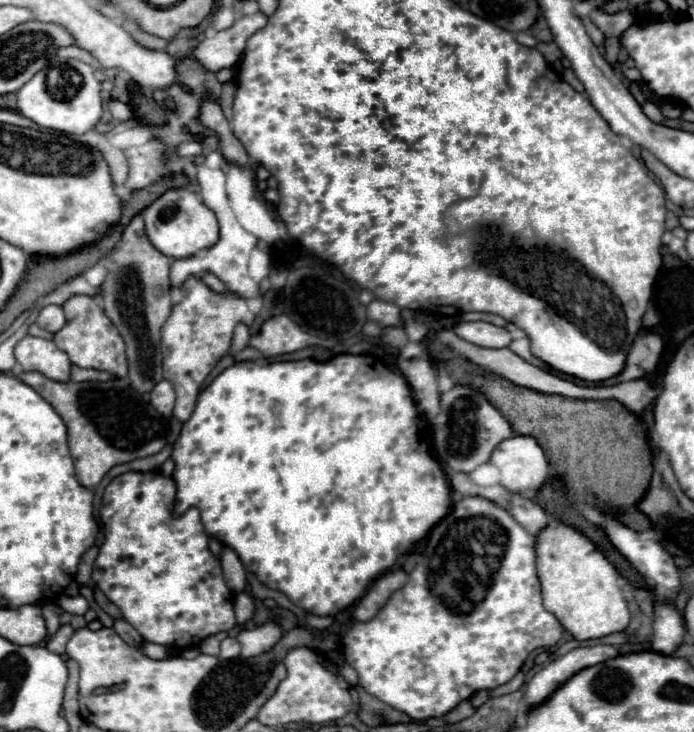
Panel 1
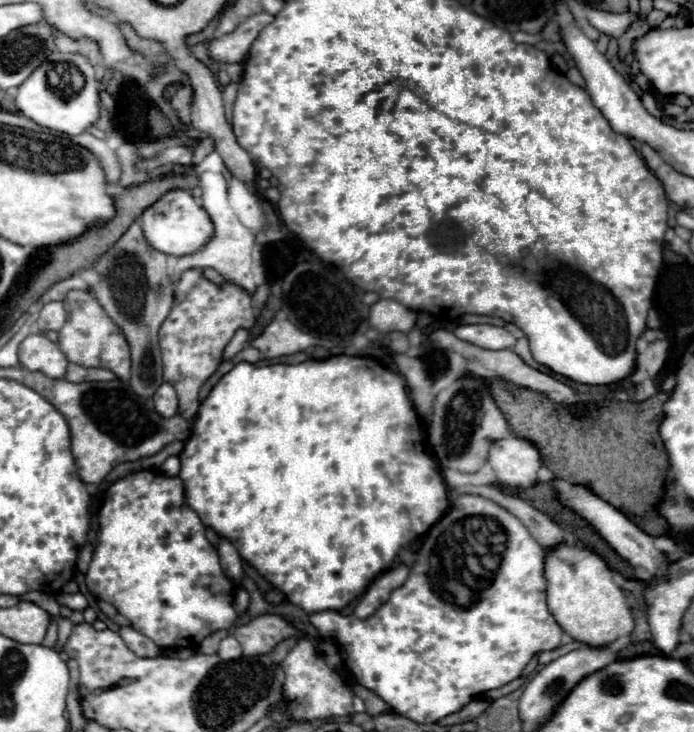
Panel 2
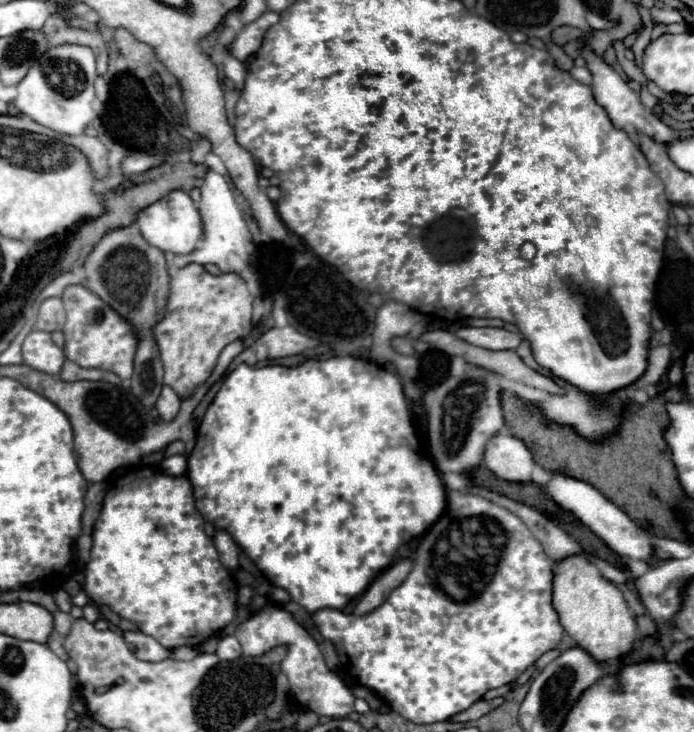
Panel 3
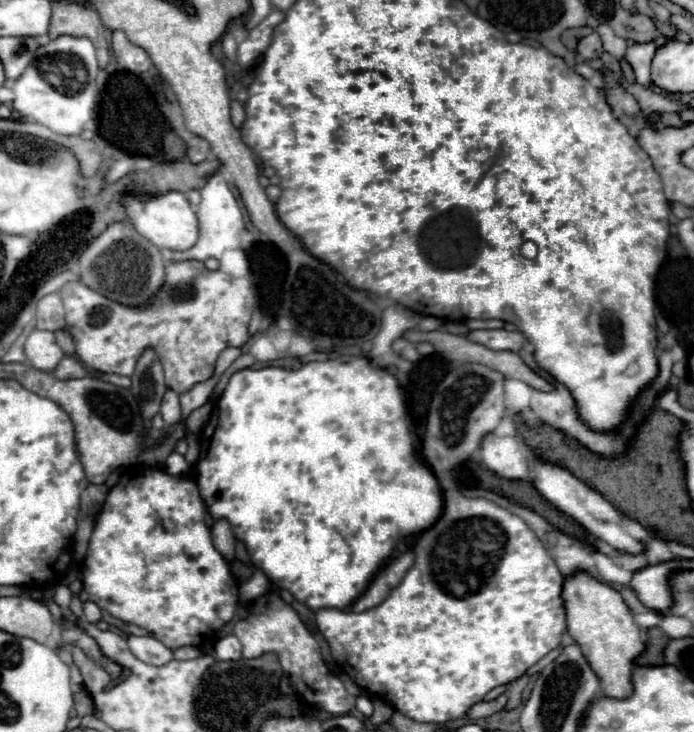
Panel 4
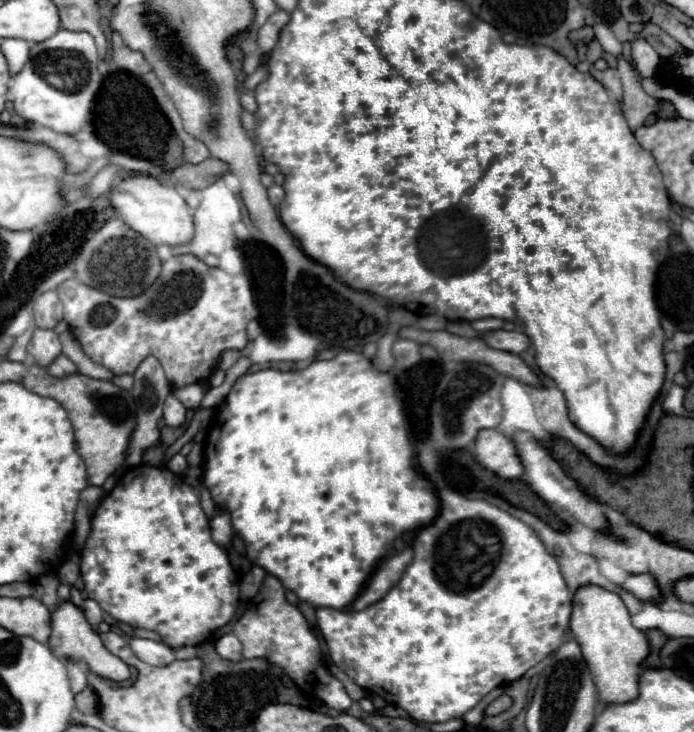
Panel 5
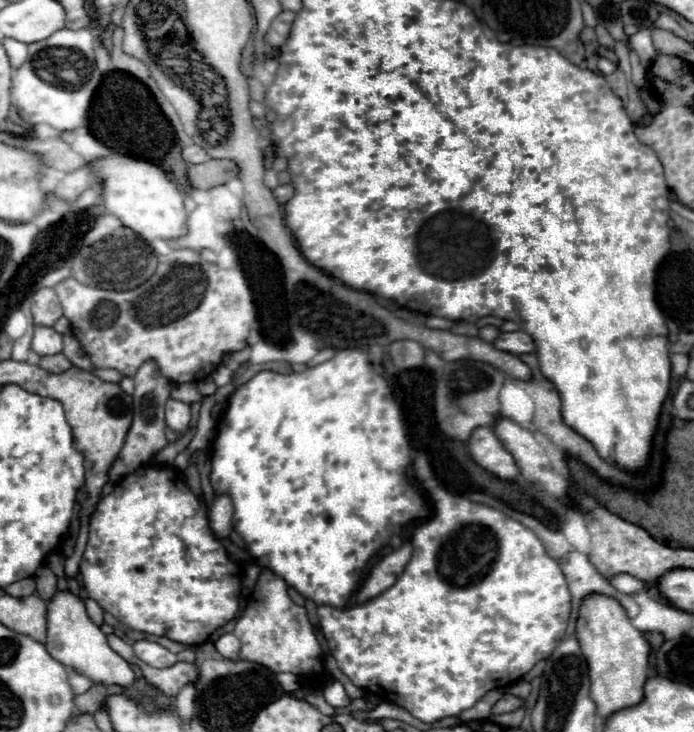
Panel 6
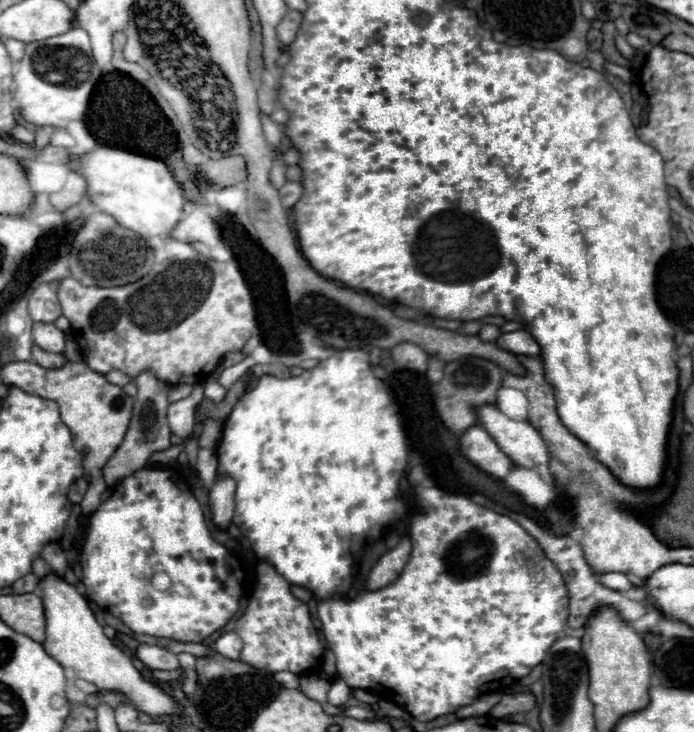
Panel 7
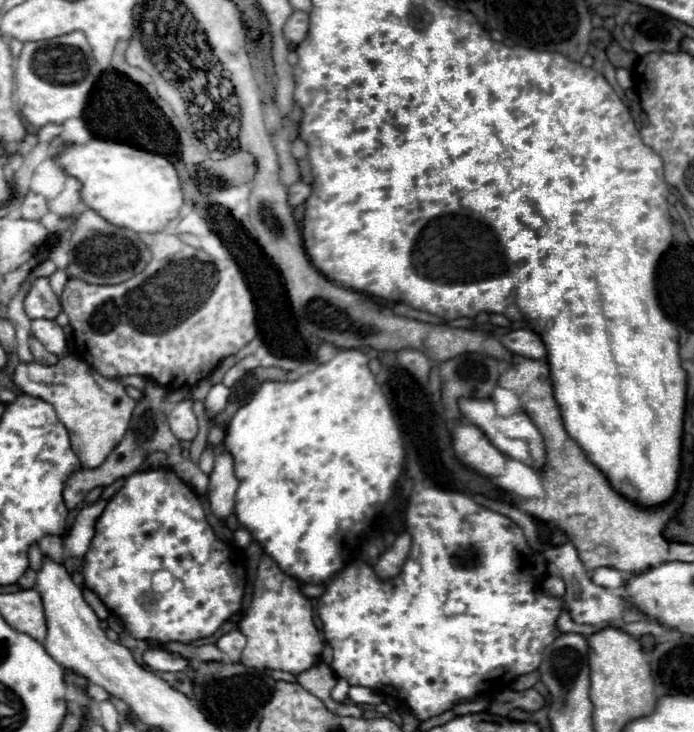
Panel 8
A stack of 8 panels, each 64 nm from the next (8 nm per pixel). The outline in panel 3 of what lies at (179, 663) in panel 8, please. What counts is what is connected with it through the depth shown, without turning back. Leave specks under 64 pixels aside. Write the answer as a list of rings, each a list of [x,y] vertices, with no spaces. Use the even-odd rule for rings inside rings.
[[[124,632],[124,640],[132,654],[144,662],[162,662],[170,658],[170,650],[142,632]]]

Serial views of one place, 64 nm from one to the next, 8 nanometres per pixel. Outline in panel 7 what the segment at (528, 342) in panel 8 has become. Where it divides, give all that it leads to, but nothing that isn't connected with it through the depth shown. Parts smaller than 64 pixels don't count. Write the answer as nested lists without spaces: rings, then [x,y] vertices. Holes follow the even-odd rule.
[[[516,330],[516,332],[508,332],[502,334],[496,344],[512,354],[524,354],[524,356],[540,356],[540,346],[534,340],[534,336],[526,330]]]

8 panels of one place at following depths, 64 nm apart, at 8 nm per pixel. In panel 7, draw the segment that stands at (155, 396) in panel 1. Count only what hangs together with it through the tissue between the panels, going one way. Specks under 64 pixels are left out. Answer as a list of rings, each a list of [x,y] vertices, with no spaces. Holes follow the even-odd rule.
[[[196,384],[188,398],[168,406],[168,424],[176,436],[188,438],[194,432],[194,424],[196,424],[194,408],[202,400],[204,400],[204,384]]]

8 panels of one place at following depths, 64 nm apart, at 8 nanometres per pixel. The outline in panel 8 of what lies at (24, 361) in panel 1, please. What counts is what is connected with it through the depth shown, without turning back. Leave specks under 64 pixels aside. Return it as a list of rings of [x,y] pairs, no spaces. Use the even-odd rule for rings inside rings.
[[[32,320],[32,336],[36,336],[44,348],[56,356],[62,356],[66,352],[64,332],[54,320]]]

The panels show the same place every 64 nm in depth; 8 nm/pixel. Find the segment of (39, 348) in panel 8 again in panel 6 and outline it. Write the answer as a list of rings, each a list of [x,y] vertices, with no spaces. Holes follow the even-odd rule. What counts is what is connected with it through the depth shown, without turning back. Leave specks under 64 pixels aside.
[[[52,354],[52,356],[40,356],[38,358],[38,366],[42,366],[48,372],[64,372],[68,370],[72,364],[70,360],[66,360],[62,354]]]

